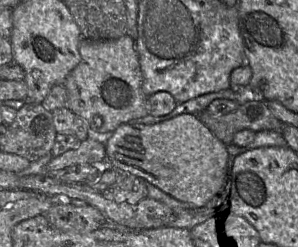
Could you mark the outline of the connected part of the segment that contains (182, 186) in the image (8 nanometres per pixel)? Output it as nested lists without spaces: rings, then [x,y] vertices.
[[[181,114],[155,124],[119,125],[105,142],[111,168],[139,177],[178,201],[201,207],[221,188],[228,165],[227,145],[194,114]]]

